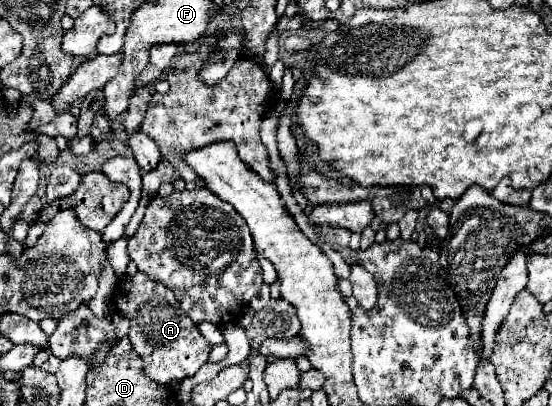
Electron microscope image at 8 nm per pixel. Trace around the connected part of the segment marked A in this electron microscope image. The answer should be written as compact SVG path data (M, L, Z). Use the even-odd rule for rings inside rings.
M135 273L133 277L125 275L121 281L123 283L119 285L125 287L115 287L113 305L131 321L129 341L145 363L145 375L165 385L195 375L207 361L211 345L203 339L197 325L181 311L175 293L169 287L147 279L143 273Z

